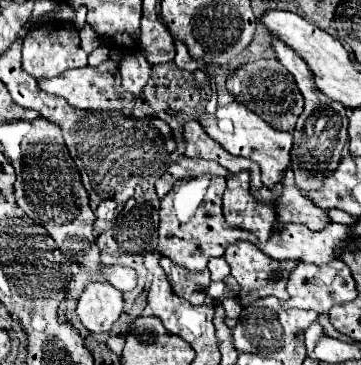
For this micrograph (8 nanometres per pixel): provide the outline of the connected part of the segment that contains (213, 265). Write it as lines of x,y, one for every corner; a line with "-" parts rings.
222,256
220,258
212,258
208,262
208,270
212,272
212,280
224,280
230,274
230,266

